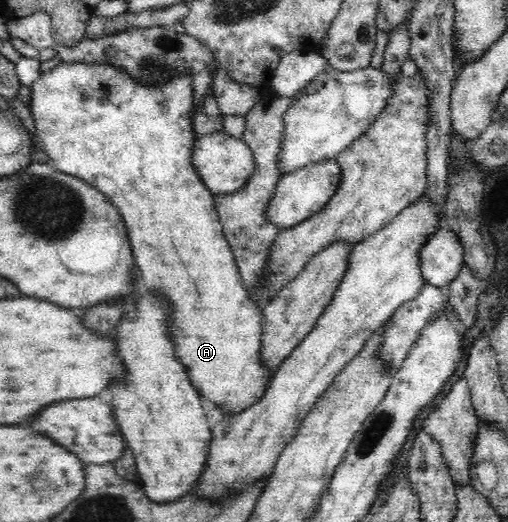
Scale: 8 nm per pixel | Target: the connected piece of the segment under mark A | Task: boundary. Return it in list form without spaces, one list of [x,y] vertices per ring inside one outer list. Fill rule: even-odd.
[[[59,62],[52,68],[45,68],[41,76],[31,84],[31,103],[29,108],[33,113],[35,134],[41,138],[43,149],[47,153],[46,161],[51,162],[56,169],[65,174],[71,174],[89,183],[89,185],[100,190],[117,208],[127,227],[127,234],[134,261],[140,273],[141,293],[161,293],[169,305],[171,305],[171,316],[169,316],[169,335],[175,345],[175,354],[178,360],[187,367],[189,379],[199,394],[209,398],[213,404],[221,408],[223,416],[234,415],[248,406],[251,406],[268,389],[274,372],[267,370],[261,362],[260,348],[262,335],[262,309],[254,304],[248,295],[246,285],[242,283],[237,263],[230,249],[229,242],[222,232],[222,224],[219,221],[217,211],[214,209],[214,194],[205,186],[201,177],[195,172],[192,163],[193,146],[197,138],[192,127],[195,116],[193,106],[192,74],[181,74],[171,78],[169,82],[159,82],[159,85],[145,86],[135,82],[126,72],[120,68],[113,68],[110,64],[81,64],[80,62]]]

